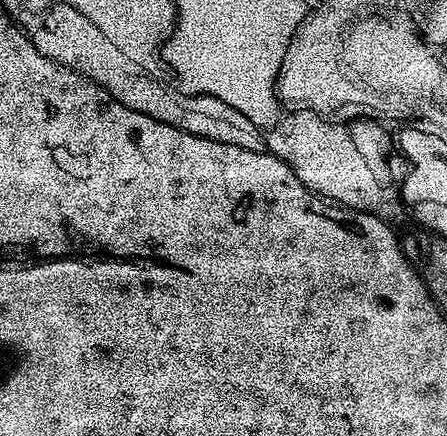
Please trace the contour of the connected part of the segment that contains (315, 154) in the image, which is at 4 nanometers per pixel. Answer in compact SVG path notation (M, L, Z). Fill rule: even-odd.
M370 125L338 126L340 131L334 131L332 126L330 129L332 135L300 135L296 141L290 135L274 135L267 152L285 161L300 182L321 199L362 213L375 213L385 219L400 216L400 191L394 183L394 174L386 171L384 165L387 130L374 129Z

